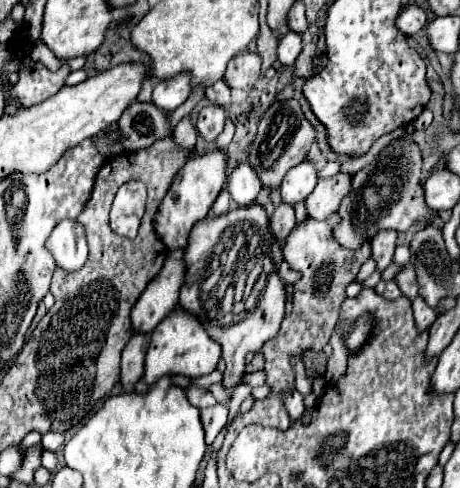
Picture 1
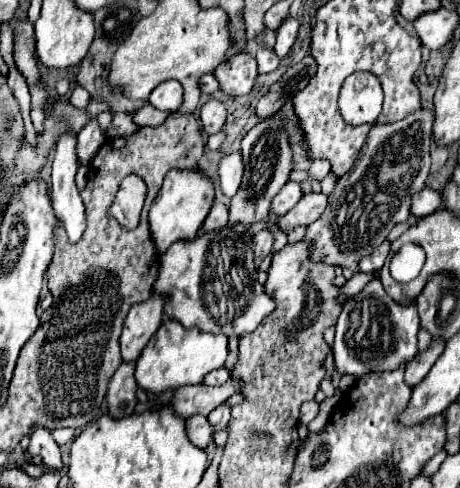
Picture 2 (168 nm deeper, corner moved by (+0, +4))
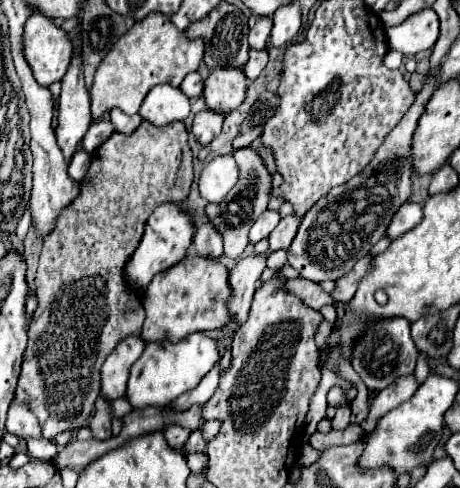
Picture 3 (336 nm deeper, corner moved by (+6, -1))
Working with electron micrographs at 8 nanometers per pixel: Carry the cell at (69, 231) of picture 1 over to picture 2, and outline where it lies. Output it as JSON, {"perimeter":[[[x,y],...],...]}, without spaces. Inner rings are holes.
{"perimeter":[[[66,134],[56,144],[56,154],[52,164],[52,208],[72,244],[76,244],[82,238],[86,228],[84,204],[74,184],[76,170],[78,170],[76,136]]]}

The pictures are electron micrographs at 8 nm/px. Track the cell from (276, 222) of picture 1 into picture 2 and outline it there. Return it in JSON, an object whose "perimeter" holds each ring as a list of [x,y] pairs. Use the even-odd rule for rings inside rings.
{"perimeter":[[[268,228],[262,230],[262,232],[258,232],[258,234],[254,236],[254,256],[256,256],[258,264],[270,254],[272,244],[274,244],[274,234],[272,234],[272,230],[268,230]]]}

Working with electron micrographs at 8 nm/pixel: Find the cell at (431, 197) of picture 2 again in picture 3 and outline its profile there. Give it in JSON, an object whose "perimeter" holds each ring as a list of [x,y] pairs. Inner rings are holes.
{"perimeter":[[[408,201],[392,217],[392,221],[390,221],[388,229],[386,229],[386,237],[388,239],[396,239],[404,231],[410,231],[412,227],[416,227],[420,221],[422,221],[422,205]]]}

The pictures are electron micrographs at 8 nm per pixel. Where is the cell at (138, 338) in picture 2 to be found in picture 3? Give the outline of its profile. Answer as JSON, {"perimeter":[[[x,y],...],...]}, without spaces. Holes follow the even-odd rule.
{"perimeter":[[[128,337],[112,351],[112,355],[102,365],[100,397],[104,397],[110,403],[124,397],[128,371],[136,363],[136,359],[142,355],[142,351],[144,351],[144,341],[140,337]]]}

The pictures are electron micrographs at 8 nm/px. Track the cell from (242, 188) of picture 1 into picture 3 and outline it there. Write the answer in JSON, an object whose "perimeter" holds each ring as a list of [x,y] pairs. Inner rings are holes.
{"perimeter":[[[220,155],[208,161],[200,175],[200,195],[208,203],[218,203],[236,185],[240,175],[238,163],[232,155]]]}

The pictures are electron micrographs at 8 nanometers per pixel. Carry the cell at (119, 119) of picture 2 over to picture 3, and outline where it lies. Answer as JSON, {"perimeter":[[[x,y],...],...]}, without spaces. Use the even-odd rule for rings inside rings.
{"perimeter":[[[94,121],[90,125],[90,129],[86,131],[84,139],[80,141],[80,147],[86,151],[86,153],[92,153],[96,147],[100,147],[110,135],[114,133],[112,129],[112,123],[110,121]]]}

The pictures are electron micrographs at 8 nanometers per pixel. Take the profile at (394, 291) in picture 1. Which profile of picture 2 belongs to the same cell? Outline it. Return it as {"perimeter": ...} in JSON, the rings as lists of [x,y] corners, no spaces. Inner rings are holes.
{"perimeter":[[[376,278],[368,282],[356,296],[352,296],[336,322],[336,340],[334,340],[334,360],[340,374],[362,376],[374,370],[394,370],[402,362],[410,362],[418,354],[416,334],[420,328],[416,302],[400,304],[392,300],[382,282]]]}

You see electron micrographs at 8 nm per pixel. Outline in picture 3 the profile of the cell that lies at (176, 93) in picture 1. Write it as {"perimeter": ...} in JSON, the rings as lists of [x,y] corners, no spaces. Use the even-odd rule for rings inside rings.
{"perimeter":[[[164,83],[150,89],[138,113],[152,125],[168,125],[172,121],[184,121],[188,117],[190,101],[180,89]]]}

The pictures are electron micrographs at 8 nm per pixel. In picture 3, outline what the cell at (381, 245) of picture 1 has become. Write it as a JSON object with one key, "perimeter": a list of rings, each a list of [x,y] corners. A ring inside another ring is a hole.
{"perimeter":[[[362,257],[362,259],[352,267],[352,271],[348,271],[344,277],[340,277],[340,279],[336,281],[336,289],[330,293],[332,299],[334,299],[334,303],[338,303],[338,301],[348,303],[350,297],[354,297],[360,279],[362,279],[364,273],[368,273],[368,269],[370,269],[370,259],[372,259],[372,257]]]}

